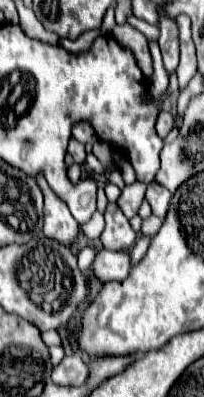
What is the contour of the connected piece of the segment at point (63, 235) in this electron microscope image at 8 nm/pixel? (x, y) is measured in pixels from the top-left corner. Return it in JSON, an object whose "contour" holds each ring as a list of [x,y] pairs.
{"contour":[[[38,175],[38,185],[44,193],[44,235],[66,247],[72,247],[78,239],[80,225],[70,215],[68,205],[54,195],[42,175]]]}

